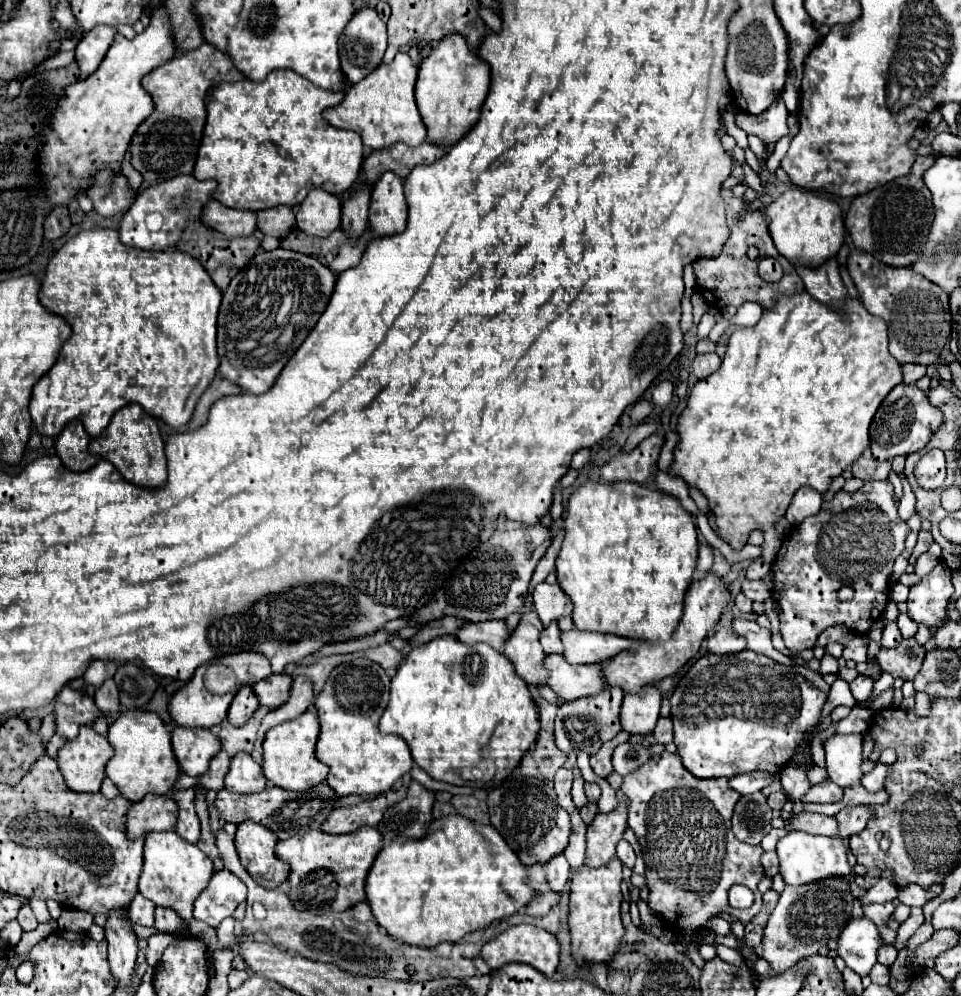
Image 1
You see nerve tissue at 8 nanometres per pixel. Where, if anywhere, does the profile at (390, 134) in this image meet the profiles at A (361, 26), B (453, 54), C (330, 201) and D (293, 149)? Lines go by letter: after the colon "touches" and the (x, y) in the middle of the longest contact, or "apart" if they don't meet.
A: touches (365, 75)
B: touches (417, 107)
C: apart
D: touches (339, 127)

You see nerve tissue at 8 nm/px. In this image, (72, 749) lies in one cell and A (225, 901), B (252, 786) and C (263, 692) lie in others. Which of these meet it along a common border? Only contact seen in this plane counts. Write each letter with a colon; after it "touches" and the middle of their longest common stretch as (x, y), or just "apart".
A: apart
B: apart
C: apart

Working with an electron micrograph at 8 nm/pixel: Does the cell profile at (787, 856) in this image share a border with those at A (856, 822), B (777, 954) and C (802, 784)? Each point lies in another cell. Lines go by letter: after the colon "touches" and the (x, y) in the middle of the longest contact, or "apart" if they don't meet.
A: touches (841, 839)
B: touches (817, 881)
C: apart

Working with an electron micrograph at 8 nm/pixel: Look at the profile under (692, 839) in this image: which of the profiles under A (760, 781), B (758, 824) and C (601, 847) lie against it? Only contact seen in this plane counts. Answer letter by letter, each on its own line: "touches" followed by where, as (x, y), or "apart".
A: touches (732, 788)
B: touches (732, 830)
C: touches (626, 807)

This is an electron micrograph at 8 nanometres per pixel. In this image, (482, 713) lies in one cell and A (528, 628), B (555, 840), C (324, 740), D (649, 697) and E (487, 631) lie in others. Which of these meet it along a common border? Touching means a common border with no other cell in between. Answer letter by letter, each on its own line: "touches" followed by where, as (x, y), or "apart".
A: touches (516, 671)
B: touches (503, 780)
C: touches (394, 734)
D: apart
E: touches (475, 643)

